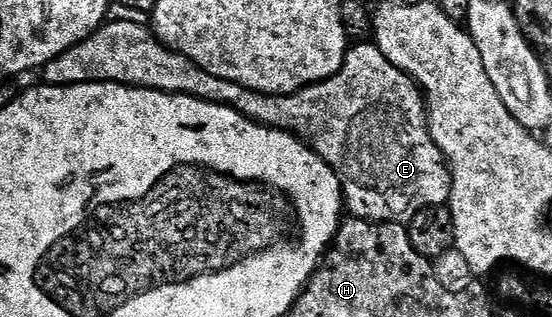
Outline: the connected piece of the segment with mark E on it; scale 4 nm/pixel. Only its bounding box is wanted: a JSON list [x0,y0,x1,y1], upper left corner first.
[40,19,450,223]

